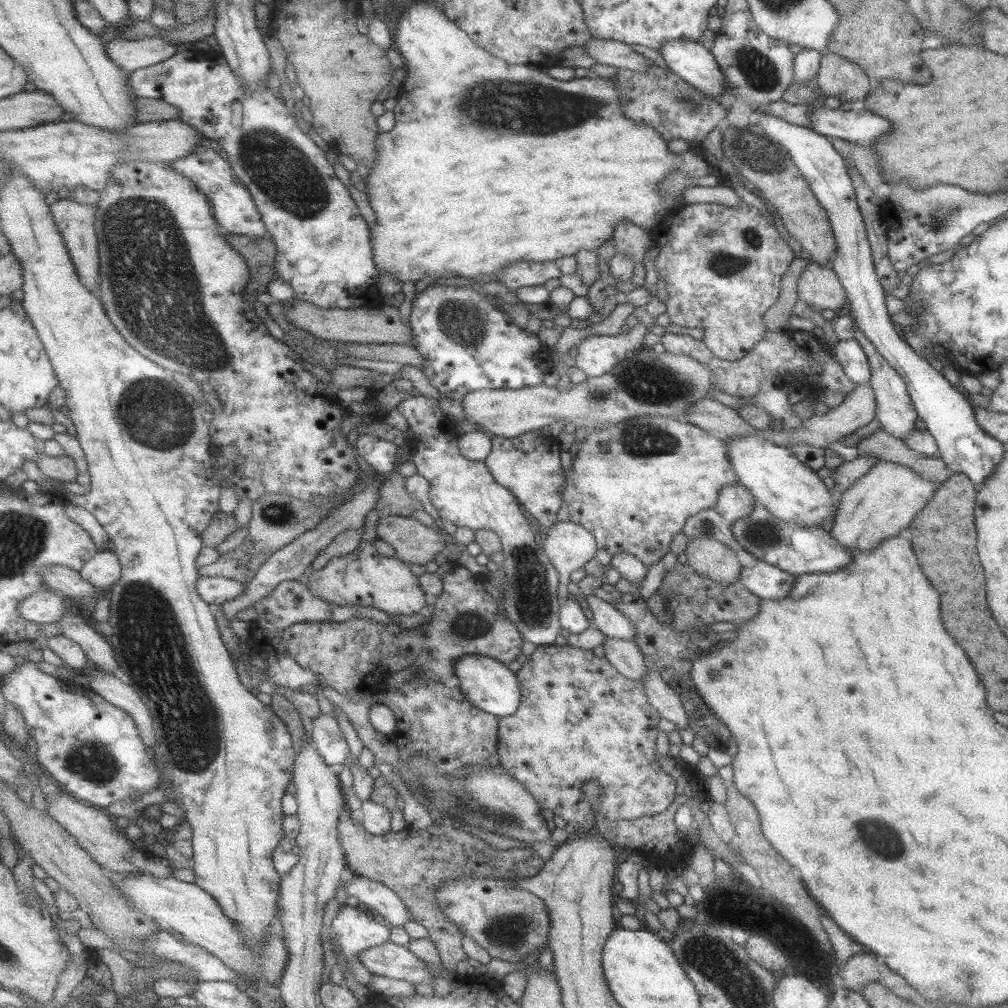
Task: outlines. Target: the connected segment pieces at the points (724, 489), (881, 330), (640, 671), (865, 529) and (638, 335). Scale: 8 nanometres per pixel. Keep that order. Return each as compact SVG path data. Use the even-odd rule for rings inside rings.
M737 481L723 485L716 496L713 504L715 511L729 524L741 517L751 514L751 509L756 503L755 497Z
M755 109L753 115L757 120L757 125L761 125L763 132L775 143L781 145L789 158L793 161L793 166L799 170L799 176L807 182L809 188L813 191L815 198L819 204L825 209L829 224L834 234L836 244L835 255L829 262L829 267L837 275L838 281L841 283L847 302L850 304L850 313L855 320L855 324L859 330L874 344L876 351L886 360L903 378L906 384L908 395L916 410L916 416L919 416L925 423L925 430L934 438L938 448L938 456L946 464L949 471L961 473L978 487L991 474L992 468L995 468L1005 452L1006 446L1003 443L991 438L978 427L973 416L970 399L965 392L958 392L951 383L937 370L933 369L927 361L915 354L911 347L904 341L903 336L899 333L899 328L890 321L890 316L887 314L885 307L885 295L883 295L883 287L879 277L875 274L874 264L870 244L866 235L864 222L856 203L854 188L849 179L849 173L845 169L844 158L831 146L830 139L821 136L806 126L789 124L780 118L769 117L761 110Z
M604 636L599 650L605 653L606 660L629 680L640 680L647 670L645 656L631 639Z
M877 460L842 494L829 534L846 551L869 552L881 540L907 529L913 517L932 499L936 486L935 481L923 478L904 464Z
M638 322L627 333L587 336L578 346L575 364L582 368L588 377L605 374L622 362L626 352L642 348L643 336L647 332L648 329Z

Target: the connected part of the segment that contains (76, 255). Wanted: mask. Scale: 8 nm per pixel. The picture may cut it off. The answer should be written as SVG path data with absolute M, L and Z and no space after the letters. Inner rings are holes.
M68 197L58 199L52 205L54 219L62 232L63 238L66 240L67 248L70 250L71 256L74 258L74 265L78 268L79 276L82 278L83 284L87 288L97 288L101 286L97 282L99 272L101 272L101 258L99 258L99 238L97 238L96 212L97 206L80 203Z

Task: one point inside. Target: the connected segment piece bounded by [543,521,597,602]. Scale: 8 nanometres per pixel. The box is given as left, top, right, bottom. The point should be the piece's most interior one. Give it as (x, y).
(568, 544)

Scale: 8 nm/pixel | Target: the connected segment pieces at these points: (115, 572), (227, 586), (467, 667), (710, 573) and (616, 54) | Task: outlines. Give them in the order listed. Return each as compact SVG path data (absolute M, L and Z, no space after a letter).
M103 551L80 570L84 580L97 588L106 589L117 584L121 579L122 565L113 551Z
M201 575L197 582L199 595L212 606L222 605L224 602L243 596L245 588L247 588L247 584L217 576Z
M481 654L465 656L463 660L457 662L455 677L466 699L477 708L498 717L511 716L518 711L522 699L521 685L516 672L502 661Z
M707 534L688 540L685 554L695 574L707 578L711 584L727 586L740 580L740 564L734 552Z
M591 37L584 47L587 56L595 60L596 64L613 66L615 69L641 72L653 66L653 62L634 52L631 46L617 42L617 40L603 40L599 37Z

